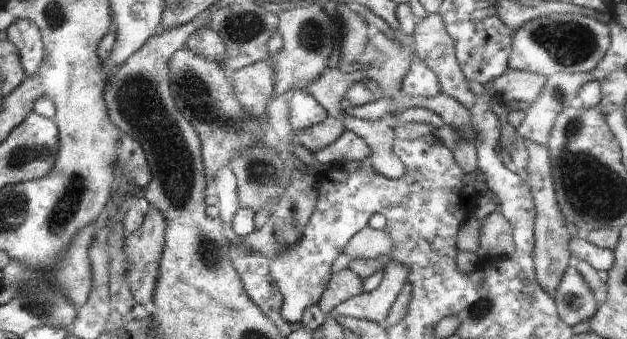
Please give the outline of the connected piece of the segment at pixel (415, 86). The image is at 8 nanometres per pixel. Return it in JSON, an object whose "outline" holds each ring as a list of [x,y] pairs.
{"outline":[[[414,58],[401,83],[401,95],[431,98],[441,92],[436,74],[422,60]]]}

